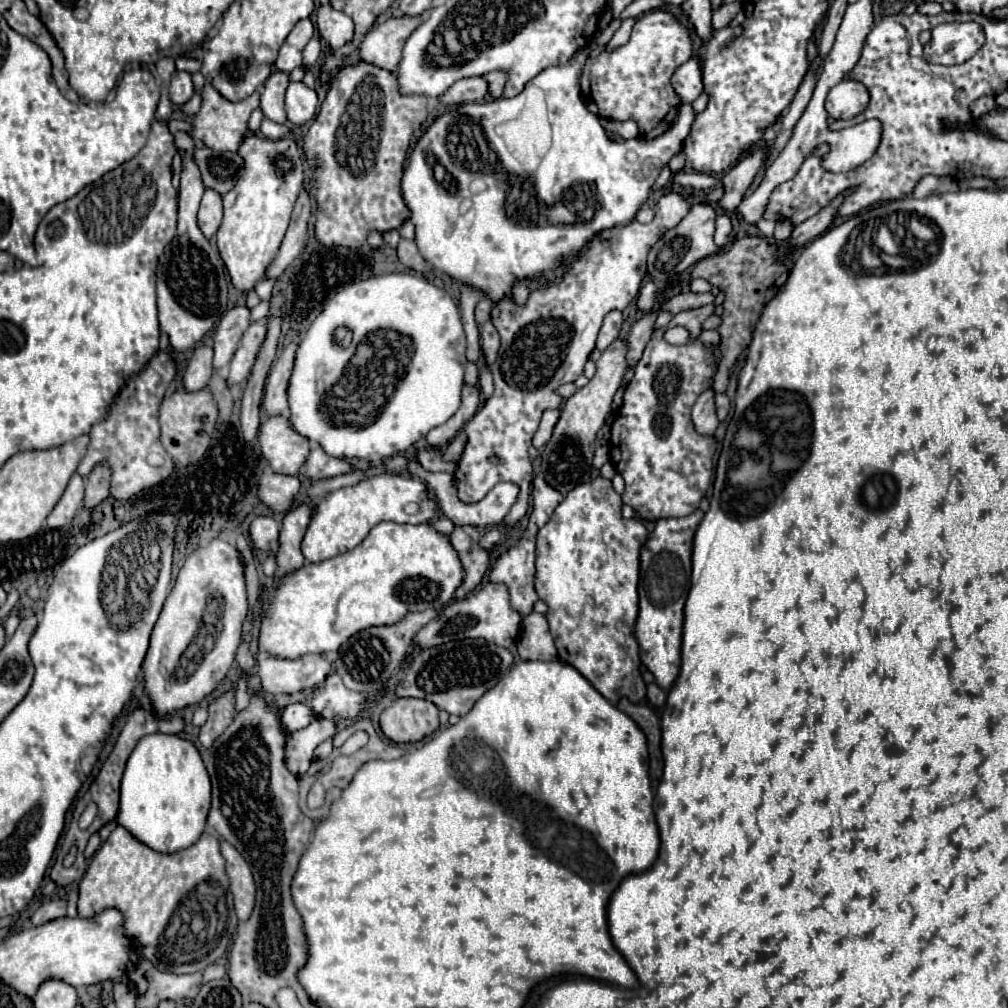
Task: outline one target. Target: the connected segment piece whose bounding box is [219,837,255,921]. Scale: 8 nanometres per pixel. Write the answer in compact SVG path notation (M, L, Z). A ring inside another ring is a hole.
M221 837L219 841L221 841L221 853L227 861L227 875L229 875L231 891L235 897L235 913L239 921L247 921L255 907L255 881L253 881L251 869L247 861L243 859L243 855L239 855L235 847L231 847L231 843L227 843Z

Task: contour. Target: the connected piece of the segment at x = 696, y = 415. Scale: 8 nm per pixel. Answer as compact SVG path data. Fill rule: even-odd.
M709 387L705 393L699 395L699 399L695 401L695 407L693 407L693 425L697 429L699 435L713 435L719 421L717 421L717 415L715 415L715 403L713 403L713 389Z

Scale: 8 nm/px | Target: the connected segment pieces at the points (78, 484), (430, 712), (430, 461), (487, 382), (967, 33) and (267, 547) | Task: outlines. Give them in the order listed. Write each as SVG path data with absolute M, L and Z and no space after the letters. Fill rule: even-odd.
M75 473L71 477L71 481L69 481L65 493L63 493L63 497L55 505L55 509L49 513L47 525L51 529L59 529L59 527L67 525L75 517L75 513L79 511L81 503L83 503L83 479L81 479L81 475Z
M395 699L379 723L391 741L413 743L439 729L439 709L425 699Z
M421 447L421 449L415 449L415 457L417 461L427 469L427 471L455 471L455 465L453 461L445 461L441 451L435 449L435 447Z
M483 363L483 367L481 367L479 387L481 387L481 393L483 393L483 397L485 397L485 399L493 393L493 379L491 379L491 369L489 369L489 365L487 365L487 363Z
M975 21L945 23L933 29L931 41L925 45L925 59L929 63L957 65L983 47L985 35ZM979 32L981 35L972 35Z
M267 515L255 517L249 527L249 535L253 545L261 551L275 551L279 547L279 541L277 541L279 523L273 517L267 517Z

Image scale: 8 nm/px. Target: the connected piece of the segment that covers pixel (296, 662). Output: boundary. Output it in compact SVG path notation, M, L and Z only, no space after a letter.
M261 653L257 665L261 687L269 695L313 691L315 687L321 687L333 671L331 659L319 653L303 655L303 659L275 659L273 655Z

